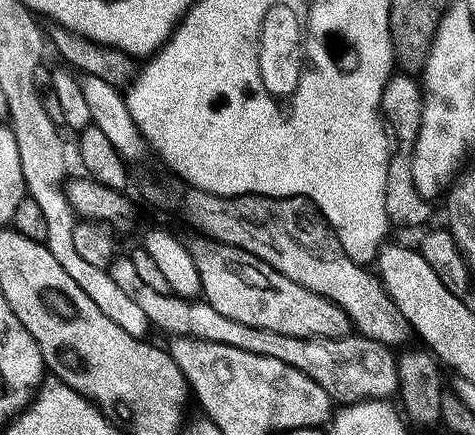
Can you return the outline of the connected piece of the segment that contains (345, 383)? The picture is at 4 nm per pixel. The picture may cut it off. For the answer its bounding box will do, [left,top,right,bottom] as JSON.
[109,254,399,406]

